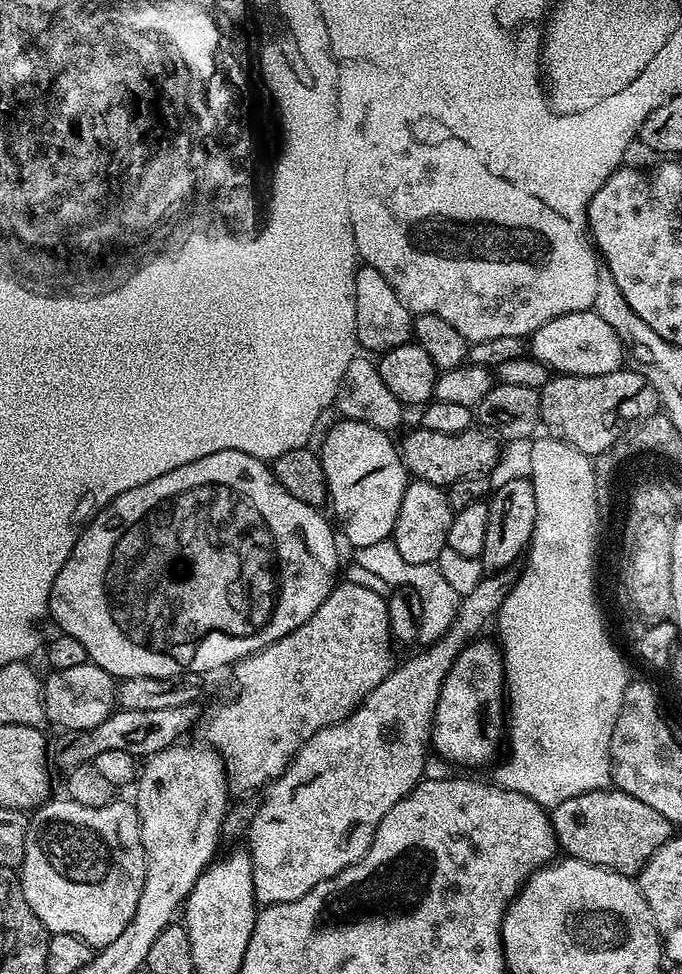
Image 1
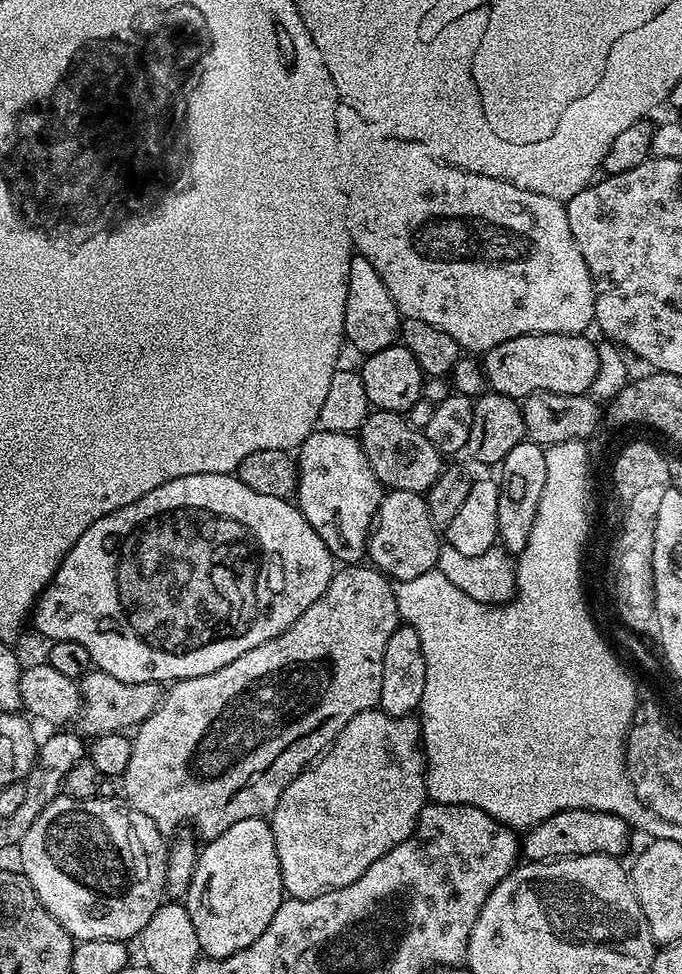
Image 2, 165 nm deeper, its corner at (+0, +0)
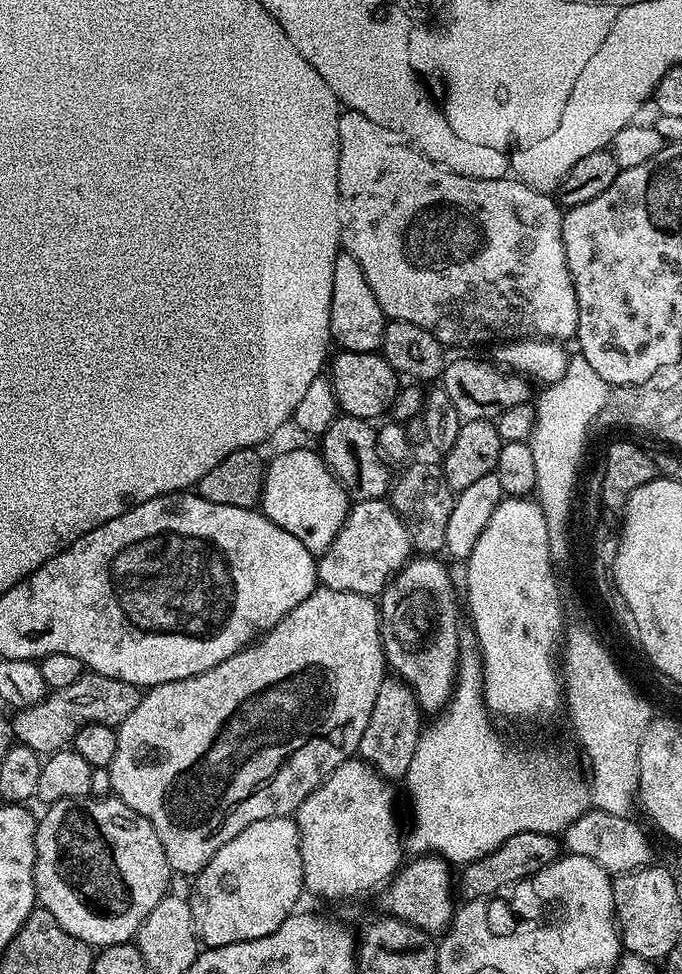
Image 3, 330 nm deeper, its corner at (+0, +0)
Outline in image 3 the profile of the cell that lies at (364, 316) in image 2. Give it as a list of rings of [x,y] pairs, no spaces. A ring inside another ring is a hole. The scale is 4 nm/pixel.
[[[346,251],[336,253],[334,262],[334,290],[331,292],[330,310],[331,339],[343,351],[368,353],[379,351],[382,334],[385,333],[387,317],[378,305],[378,300],[365,280],[361,264]]]

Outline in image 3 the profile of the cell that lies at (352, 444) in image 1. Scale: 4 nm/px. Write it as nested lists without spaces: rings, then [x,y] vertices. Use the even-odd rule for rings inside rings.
[[[289,447],[278,457],[267,461],[264,489],[260,495],[259,507],[264,515],[270,518],[270,522],[274,522],[278,526],[282,526],[282,530],[294,534],[294,538],[298,538],[298,542],[302,542],[302,546],[306,546],[306,550],[319,554],[327,550],[330,542],[334,542],[338,530],[342,530],[348,517],[350,497],[346,489],[338,482],[336,475],[328,469],[328,463],[324,461],[323,456],[315,447]]]

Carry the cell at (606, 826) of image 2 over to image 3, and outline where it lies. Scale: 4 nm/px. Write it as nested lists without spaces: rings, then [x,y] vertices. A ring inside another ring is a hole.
[[[514,834],[514,838],[506,838],[498,850],[478,858],[473,864],[463,865],[461,874],[458,876],[458,892],[464,895],[465,901],[477,898],[491,898],[503,893],[505,889],[520,880],[530,878],[530,874],[538,874],[550,862],[560,859],[562,844],[556,836],[550,834]]]

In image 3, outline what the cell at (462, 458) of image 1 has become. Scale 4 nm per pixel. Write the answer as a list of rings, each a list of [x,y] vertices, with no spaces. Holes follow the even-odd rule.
[[[337,415],[318,442],[318,451],[328,463],[328,469],[336,475],[353,501],[383,500],[389,495],[394,476],[388,473],[390,464],[379,452],[377,429],[369,421],[357,416]]]

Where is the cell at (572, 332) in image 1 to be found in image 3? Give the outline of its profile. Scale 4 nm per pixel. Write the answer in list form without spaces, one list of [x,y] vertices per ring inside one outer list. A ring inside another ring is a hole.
[[[468,356],[461,360],[449,359],[445,363],[442,377],[442,387],[450,402],[454,402],[454,410],[458,410],[461,421],[482,420],[499,414],[510,406],[527,404],[534,396],[531,386],[533,387],[523,375],[513,374],[492,362],[487,364],[484,360],[471,360]]]

